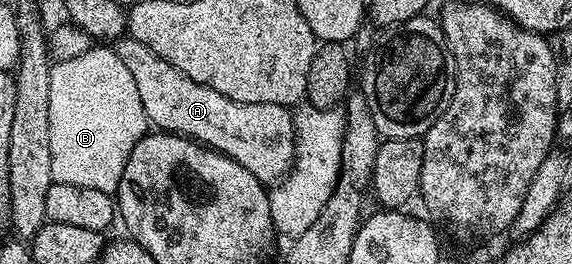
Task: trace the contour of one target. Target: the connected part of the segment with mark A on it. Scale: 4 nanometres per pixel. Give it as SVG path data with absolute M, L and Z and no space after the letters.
M130 35L117 37L114 48L116 54L128 62L130 75L134 75L134 87L138 87L138 99L142 99L142 111L157 130L178 133L181 137L190 137L210 149L217 149L230 159L242 163L242 167L246 167L246 171L250 171L250 175L254 175L254 179L261 181L265 187L279 185L292 172L292 166L296 163L296 119L289 106L278 103L238 103L214 91L214 87L194 83L190 75L182 75L174 63L166 63L158 51L150 51L146 43Z

